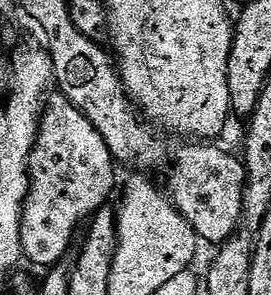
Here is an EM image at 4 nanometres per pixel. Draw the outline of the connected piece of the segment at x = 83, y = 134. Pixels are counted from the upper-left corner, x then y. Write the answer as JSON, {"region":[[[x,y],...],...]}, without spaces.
{"region":[[[64,97],[51,98],[43,110],[38,124],[38,138],[30,153],[28,164],[28,186],[26,202],[22,205],[22,254],[27,260],[39,263],[42,269],[50,269],[70,251],[74,243],[74,234],[78,226],[85,224],[102,207],[107,206],[108,198],[114,191],[114,167],[116,160],[110,154],[108,145],[104,145],[104,137],[96,133],[92,121],[80,113]]]}

